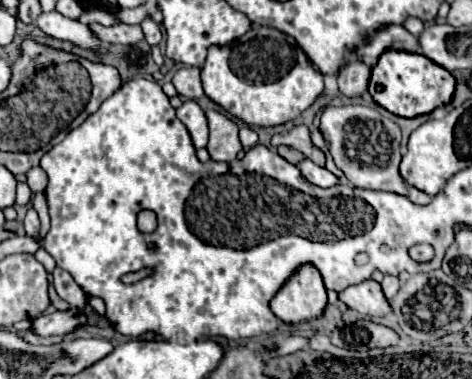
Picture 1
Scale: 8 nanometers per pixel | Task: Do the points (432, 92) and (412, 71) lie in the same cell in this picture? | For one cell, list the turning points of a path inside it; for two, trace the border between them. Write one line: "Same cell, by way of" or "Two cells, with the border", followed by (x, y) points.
Same cell, by way of (416, 88)

